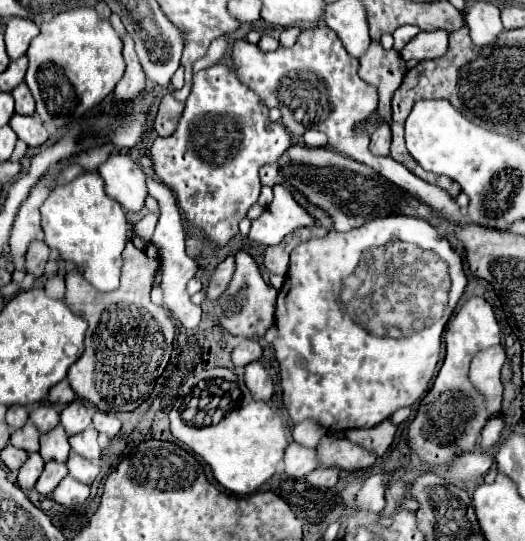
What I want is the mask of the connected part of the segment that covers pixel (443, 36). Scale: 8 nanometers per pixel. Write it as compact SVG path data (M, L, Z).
M432 30L432 32L420 32L418 36L414 36L404 50L400 52L400 56L404 60L424 60L424 58L438 58L444 56L448 50L448 32L446 30Z

